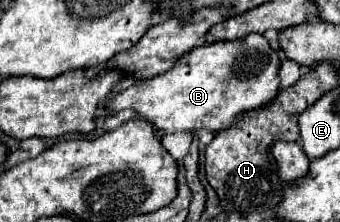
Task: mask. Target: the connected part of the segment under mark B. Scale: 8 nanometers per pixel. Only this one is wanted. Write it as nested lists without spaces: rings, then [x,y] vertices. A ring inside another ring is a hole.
[[[251,33],[237,41],[219,41],[201,45],[185,53],[167,73],[153,79],[135,81],[125,91],[105,101],[111,115],[131,109],[141,119],[149,121],[153,129],[163,133],[177,131],[221,131],[233,125],[237,115],[261,109],[279,93],[279,57],[263,35]]]

